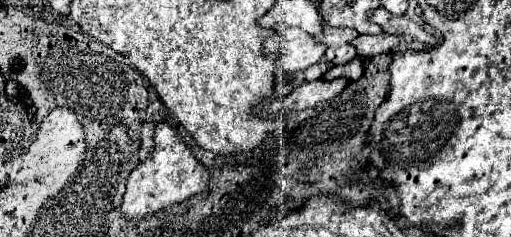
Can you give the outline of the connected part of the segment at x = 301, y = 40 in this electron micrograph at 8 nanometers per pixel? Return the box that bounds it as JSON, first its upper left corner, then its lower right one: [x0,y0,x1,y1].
[279,29,325,73]

